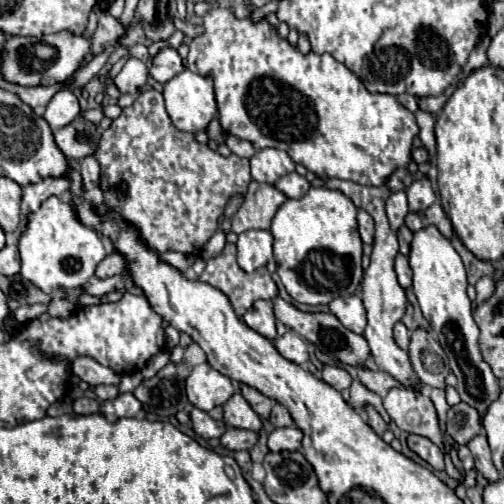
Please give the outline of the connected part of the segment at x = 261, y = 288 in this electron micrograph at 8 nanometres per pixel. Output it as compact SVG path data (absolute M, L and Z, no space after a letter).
M226 243L226 247L220 251L220 255L216 255L216 257L206 261L206 269L202 271L198 281L210 283L212 287L220 289L230 299L230 305L232 305L232 309L234 309L234 313L238 317L242 317L244 311L248 311L248 307L252 307L254 301L258 301L258 299L272 299L272 297L278 295L278 287L272 281L272 277L266 271L266 267L262 267L260 271L254 271L254 273L244 273L238 267L238 263L236 263L236 245L234 243Z

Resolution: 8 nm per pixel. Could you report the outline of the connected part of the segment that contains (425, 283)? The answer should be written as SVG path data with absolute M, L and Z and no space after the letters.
M428 225L414 233L414 239L410 243L410 255L408 255L410 269L414 271L414 293L418 297L420 309L424 317L430 321L436 339L446 351L448 365L452 373L458 379L456 391L460 393L460 399L468 405L474 405L480 415L488 409L488 403L500 395L498 379L492 375L492 369L488 363L480 359L480 347L478 347L478 327L472 319L472 303L466 295L466 269L462 265L460 255L454 251L452 243L434 227Z

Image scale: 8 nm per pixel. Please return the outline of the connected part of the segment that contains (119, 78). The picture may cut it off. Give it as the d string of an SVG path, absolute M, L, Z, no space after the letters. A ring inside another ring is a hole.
M136 57L128 59L126 65L122 67L122 71L114 77L114 83L122 95L138 93L138 89L142 89L146 85L146 81L148 81L148 67L146 67L146 63L142 63Z

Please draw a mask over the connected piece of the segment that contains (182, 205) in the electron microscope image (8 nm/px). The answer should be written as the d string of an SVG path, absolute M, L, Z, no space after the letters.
M142 91L138 99L122 109L120 117L100 135L94 157L100 163L100 189L104 201L96 205L98 215L118 213L130 223L148 249L156 253L180 251L200 255L202 247L218 229L218 217L228 199L248 189L250 163L238 155L222 157L208 145L172 127L160 91Z

